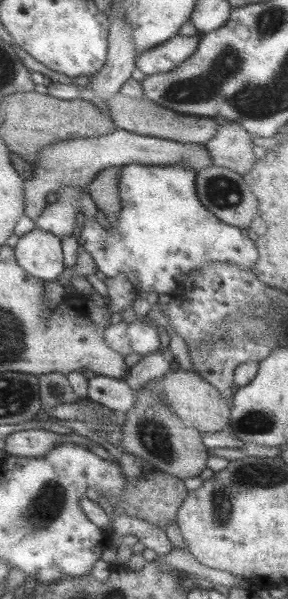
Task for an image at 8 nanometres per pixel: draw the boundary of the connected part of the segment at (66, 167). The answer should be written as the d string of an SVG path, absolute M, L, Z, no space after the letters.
M117 128L112 134L101 137L79 138L60 141L60 144L44 148L38 162L34 163L32 178L24 181L27 196L25 215L34 223L47 210L48 193L57 193L62 187L89 187L94 179L110 167L126 167L131 164L168 166L188 164L200 172L212 166L212 157L204 143L182 143L172 139L162 139Z

